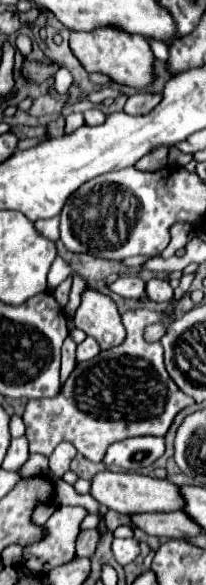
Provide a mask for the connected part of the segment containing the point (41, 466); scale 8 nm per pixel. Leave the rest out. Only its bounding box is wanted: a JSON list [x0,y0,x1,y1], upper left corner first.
[19,454,49,478]

